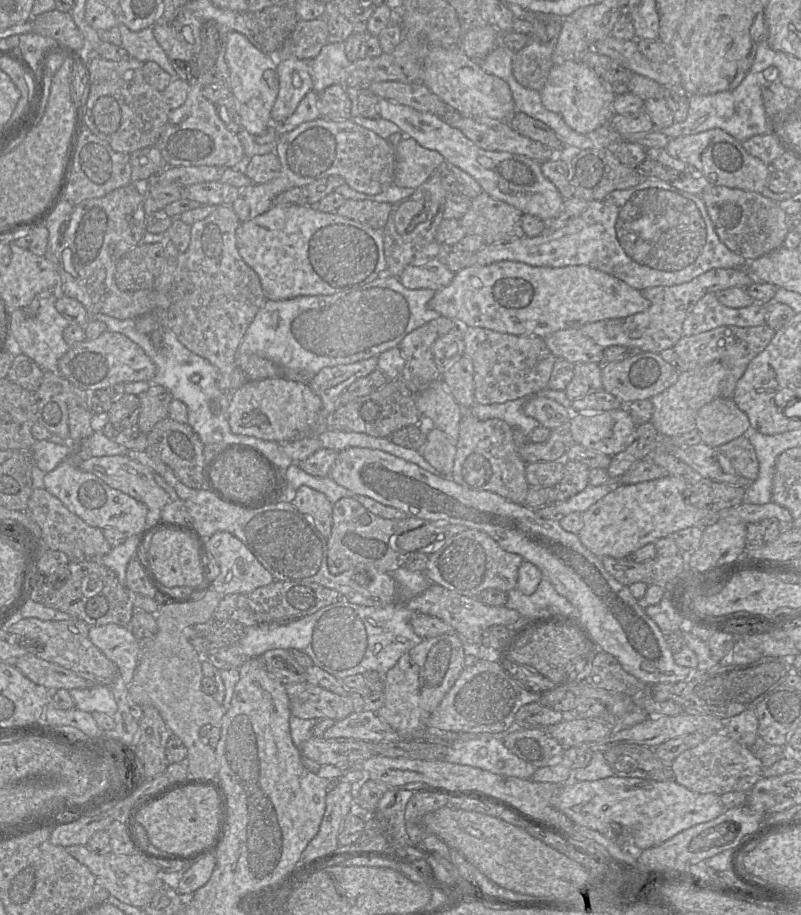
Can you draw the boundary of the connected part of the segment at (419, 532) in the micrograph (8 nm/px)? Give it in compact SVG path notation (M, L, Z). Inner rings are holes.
M344 497L332 506L332 530L327 540L327 566L337 575L358 564L371 564L377 570L392 573L412 555L430 555L448 539L467 530L465 526L447 522L431 522L415 517L385 519L368 511L356 499Z

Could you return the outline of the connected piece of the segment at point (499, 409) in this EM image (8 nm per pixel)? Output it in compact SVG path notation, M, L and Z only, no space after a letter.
M525 396L500 404L481 405L475 403L470 411L479 420L493 418L503 420L511 428L518 428L525 436L528 436L534 428L540 425L536 419L523 412L523 406L530 397Z

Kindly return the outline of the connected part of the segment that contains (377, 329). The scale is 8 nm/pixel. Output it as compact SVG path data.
M384 274L379 276L377 279L373 280L372 282L356 289L356 290L345 290L345 291L341 291L341 292L337 292L335 294L332 295L316 295L316 296L298 296L292 299L287 299L287 300L280 300L280 301L273 301L273 300L267 300L265 302L265 304L262 306L262 308L258 311L258 313L256 314L254 320L252 321L252 323L249 325L238 349L237 349L237 365L238 365L238 355L242 355L242 354L247 354L247 355L251 355L251 354L255 354L258 355L260 357L266 358L272 362L274 362L275 364L277 364L278 366L280 366L281 368L283 368L284 370L294 370L297 372L311 372L311 373L318 373L321 369L325 368L325 367L333 367L333 366L338 366L338 365L345 365L345 364L351 364L351 363L355 363L361 360L366 360L369 359L371 357L375 357L375 356L379 356L381 353L383 353L384 351L387 351L391 348L394 347L398 347L400 342L402 341L402 339L409 333L411 333L412 331L414 331L415 329L427 324L428 322L435 320L437 318L439 318L441 315L431 309L429 307L429 301L433 298L434 294L435 294L435 290L433 289L408 289L405 286L403 286L403 284L399 281L398 277L394 277L388 274Z

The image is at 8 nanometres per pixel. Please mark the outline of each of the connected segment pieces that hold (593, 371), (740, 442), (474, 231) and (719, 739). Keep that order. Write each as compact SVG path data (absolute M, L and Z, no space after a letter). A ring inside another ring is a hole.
M576 363L573 378L564 389L566 397L573 401L602 389L600 363Z
M746 435L718 447L742 477L755 481L759 474L759 461L755 449Z
M481 191L472 199L459 223L466 234L480 236L486 244L491 244L524 235L520 225L522 214L517 208Z
M725 732L709 733L699 745L681 753L671 764L674 779L687 789L719 796L729 792L746 792L763 777L762 761L753 751L730 738Z

